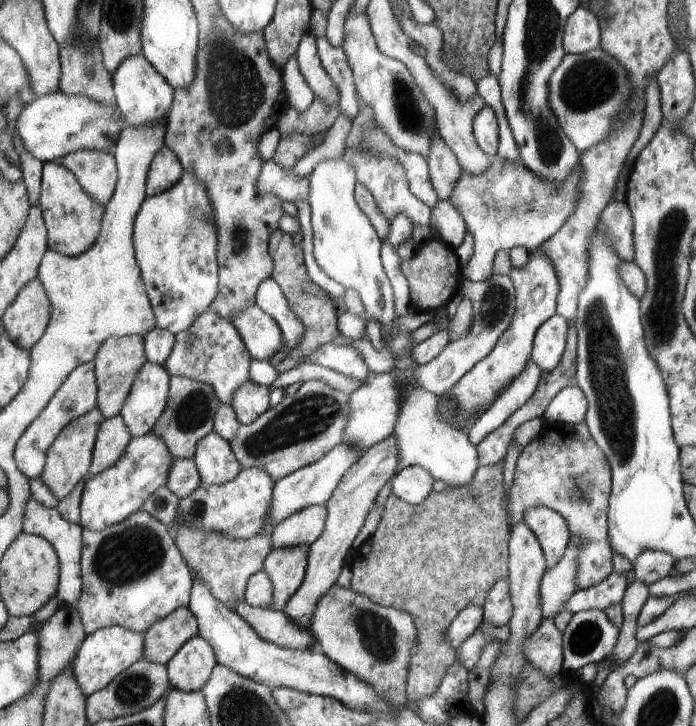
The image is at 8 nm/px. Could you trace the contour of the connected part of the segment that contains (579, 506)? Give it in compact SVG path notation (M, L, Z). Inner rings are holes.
M547 423L518 455L514 482L508 494L510 517L507 524L511 527L522 522L528 508L546 507L558 512L566 520L572 536L576 536L580 542L574 584L576 588L588 590L606 580L613 570L613 554L606 528L610 493L610 464L594 442L586 423Z

